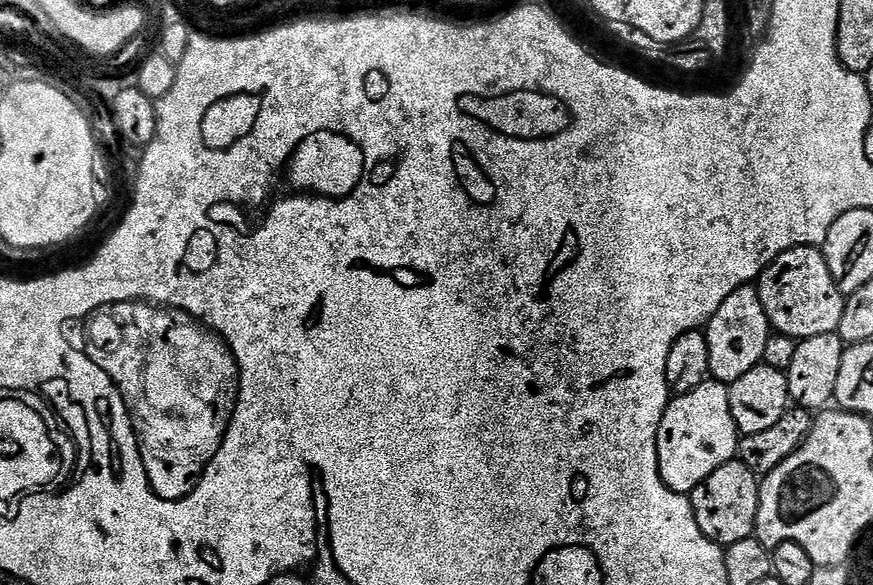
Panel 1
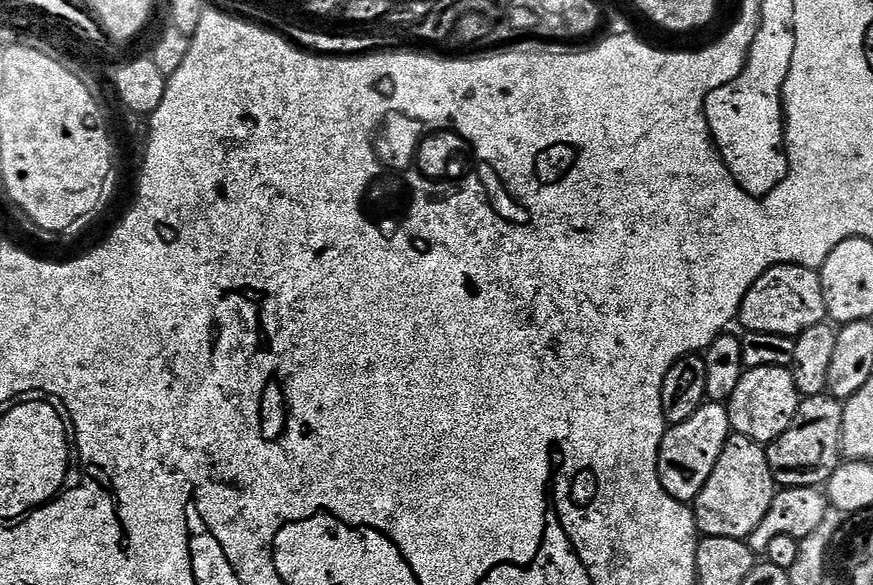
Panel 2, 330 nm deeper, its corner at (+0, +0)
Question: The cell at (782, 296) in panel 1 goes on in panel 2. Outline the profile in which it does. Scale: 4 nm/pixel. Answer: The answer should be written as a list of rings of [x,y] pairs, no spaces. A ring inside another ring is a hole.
[[[779,264],[766,270],[762,278],[750,286],[740,307],[738,324],[744,332],[765,332],[795,338],[810,330],[810,326],[825,323],[827,314],[819,271],[797,264]]]

